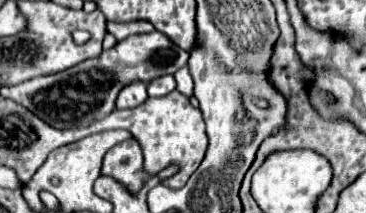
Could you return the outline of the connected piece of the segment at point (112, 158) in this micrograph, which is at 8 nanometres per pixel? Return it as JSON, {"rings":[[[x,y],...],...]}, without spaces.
{"rings":[[[136,139],[114,145],[102,161],[102,175],[114,177],[130,193],[138,193],[150,175],[142,169],[142,149]]]}

